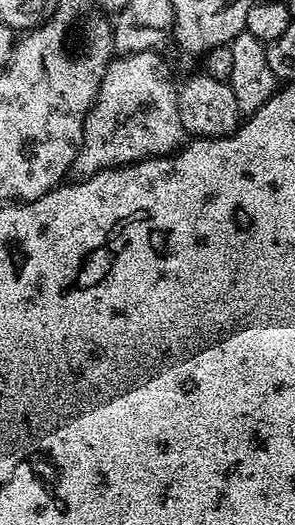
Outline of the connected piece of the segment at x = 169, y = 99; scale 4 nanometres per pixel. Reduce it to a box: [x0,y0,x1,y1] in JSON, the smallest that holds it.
[72,51,186,176]

